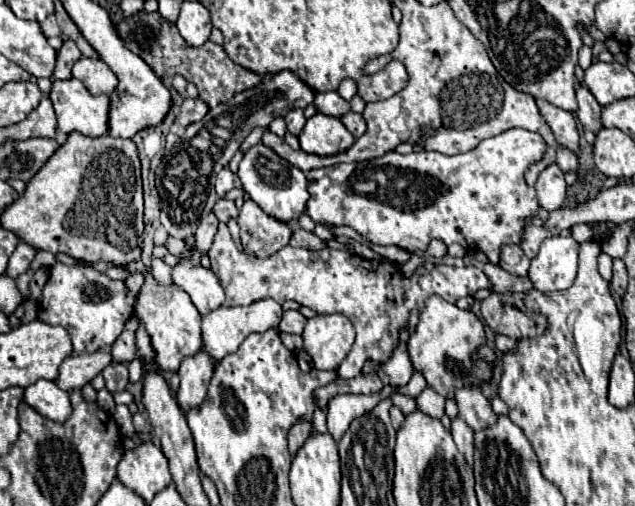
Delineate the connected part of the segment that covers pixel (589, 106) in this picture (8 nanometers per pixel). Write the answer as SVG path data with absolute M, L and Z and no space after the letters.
M576 81L574 89L576 89L576 101L578 101L578 111L576 111L576 115L578 115L580 123L584 125L584 129L590 129L590 131L598 133L598 129L602 127L602 125L600 125L600 109L602 109L602 107L600 107L598 101L594 99L594 95L586 89L584 83Z

